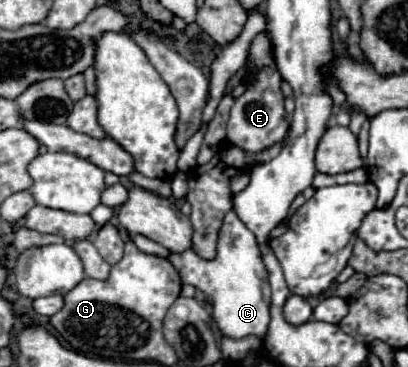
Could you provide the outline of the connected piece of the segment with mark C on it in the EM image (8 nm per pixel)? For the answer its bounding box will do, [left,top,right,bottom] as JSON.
[171,211,271,339]

